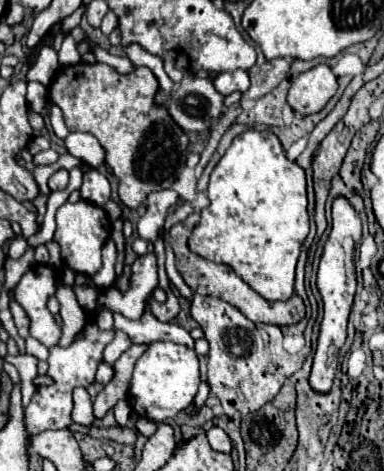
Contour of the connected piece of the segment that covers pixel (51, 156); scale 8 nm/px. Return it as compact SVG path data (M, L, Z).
M50 148L45 150L45 152L35 154L35 156L33 156L33 164L35 164L35 166L39 166L39 164L53 164L57 158L59 158L59 154Z

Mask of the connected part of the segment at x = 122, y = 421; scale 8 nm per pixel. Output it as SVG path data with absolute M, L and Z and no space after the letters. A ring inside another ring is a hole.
M119 400L115 404L115 420L119 426L127 426L129 424L129 412L131 412L131 406L127 404L127 400Z

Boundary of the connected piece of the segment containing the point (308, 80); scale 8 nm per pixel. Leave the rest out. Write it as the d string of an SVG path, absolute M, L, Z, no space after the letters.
M319 64L293 80L287 104L299 116L319 112L337 92L337 78L327 64Z

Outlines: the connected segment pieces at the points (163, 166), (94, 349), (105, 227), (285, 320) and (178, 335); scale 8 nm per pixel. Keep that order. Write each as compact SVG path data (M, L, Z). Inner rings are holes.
M73 64L67 68L59 68L57 76L49 86L49 102L59 106L63 112L63 120L71 132L87 132L93 134L105 150L105 160L113 168L113 174L119 178L119 198L125 206L137 208L145 198L155 190L171 188L187 160L187 134L173 122L165 106L155 106L153 96L159 84L149 68L135 68L129 74L119 74L107 64Z
M87 322L83 332L79 336L75 336L75 340L67 348L63 348L63 346L49 348L47 376L53 380L53 384L51 386L37 386L29 406L25 408L25 428L29 434L41 434L45 430L69 428L71 408L73 408L71 392L77 386L87 388L95 382L95 370L103 362L103 350L113 340L113 336L115 336L115 330L105 332L105 330L97 328L95 322Z
M79 200L75 204L65 202L56 212L56 225L53 240L61 246L61 258L69 262L71 270L93 276L101 268L101 248L111 234L111 220L107 212L87 200Z
M191 214L189 218L185 218L183 222L175 224L169 232L169 244L173 246L175 250L175 262L177 262L177 270L179 274L183 276L185 284L197 292L197 294L203 294L203 296L215 296L215 298L221 298L229 304L233 304L237 310L243 312L243 316L247 316L249 320L253 322L263 322L263 324L275 324L275 326L289 326L289 324L297 324L303 316L305 316L305 306L303 306L303 300L293 294L289 300L283 300L283 302L269 302L265 298L261 298L249 284L245 284L229 266L225 264L215 264L207 258L201 258L197 256L195 252L189 250L187 246L187 238L191 234L191 230L195 228L195 224L199 222L199 214Z
M145 304L145 312L139 320L129 320L121 314L113 314L115 318L115 330L123 330L133 344L153 344L153 342L161 342L161 340L169 340L175 344L185 344L189 348L193 348L195 340L191 338L191 334L177 326L177 324L167 324L167 322L159 322L151 310L149 304Z

